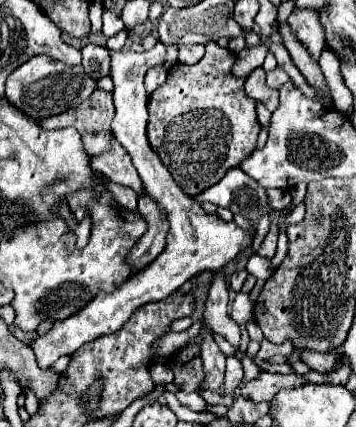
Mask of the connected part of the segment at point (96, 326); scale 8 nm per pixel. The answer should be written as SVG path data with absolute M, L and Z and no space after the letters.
M157 41L157 45L149 51L137 53L135 51L113 51L109 49L111 57L111 79L115 83L113 101L115 101L115 119L111 123L115 139L125 147L125 151L131 155L133 165L143 181L143 187L149 197L165 211L169 221L169 233L167 233L167 245L163 253L143 271L137 275L131 275L121 287L117 287L113 293L99 293L93 301L87 303L85 309L75 313L73 317L67 317L65 321L53 323L51 331L47 335L37 337L31 347L35 351L37 363L41 367L51 367L59 357L75 353L81 345L87 341L93 341L101 335L109 335L119 331L127 319L143 305L153 301L163 301L171 293L175 293L185 281L189 281L193 275L203 271L219 271L223 265L235 259L235 255L251 243L251 235L237 227L233 221L225 223L217 215L209 215L201 209L201 203L197 199L187 197L165 165L161 165L161 159L157 153L153 153L149 141L147 141L147 91L143 87L143 77L149 67L161 65L165 61L165 45Z

